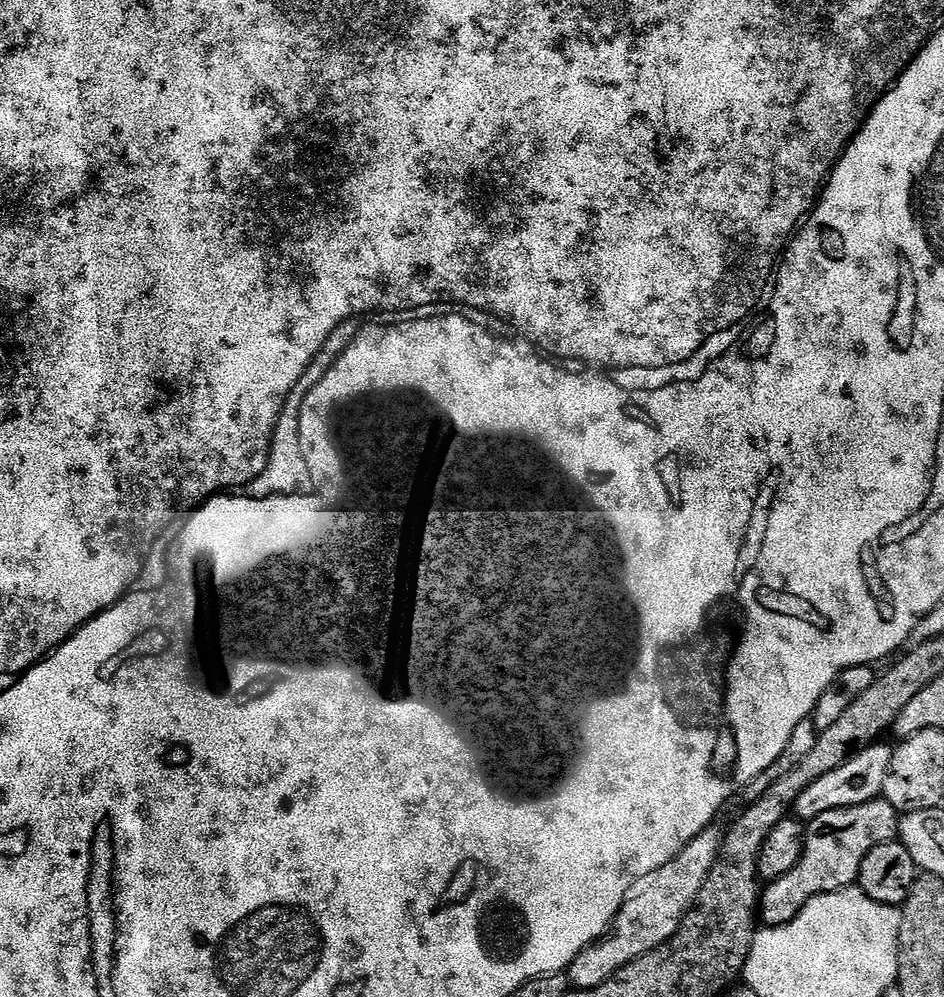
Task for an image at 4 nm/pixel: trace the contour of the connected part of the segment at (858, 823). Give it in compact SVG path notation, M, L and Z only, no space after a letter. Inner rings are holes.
M877 798L862 806L830 810L826 814L818 814L818 818L807 821L804 833L804 853L798 866L794 866L790 874L782 874L782 878L771 881L761 891L759 915L763 923L769 928L784 928L803 910L806 902L810 902L816 896L821 896L823 892L840 892L843 888L853 887L860 878L862 858L866 858L866 854L870 854L874 846L897 839L900 818L901 813L896 812L894 806L890 806L890 802Z

